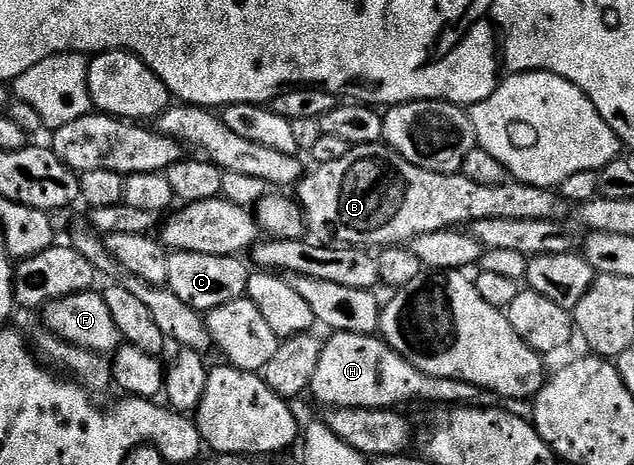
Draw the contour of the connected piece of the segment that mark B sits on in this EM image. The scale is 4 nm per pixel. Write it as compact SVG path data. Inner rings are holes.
M383 142L354 145L349 154L345 154L345 158L337 158L337 162L321 164L312 169L297 185L297 203L303 210L306 227L315 232L335 232L336 241L364 250L399 246L404 242L416 240L421 234L433 234L446 228L458 229L485 218L559 220L565 207L562 195L549 188L538 188L532 184L518 182L508 182L501 186L481 186L478 182L473 182L473 178L458 172L437 174L421 170L421 166L413 166L413 162L401 158L401 154L397 154Z

